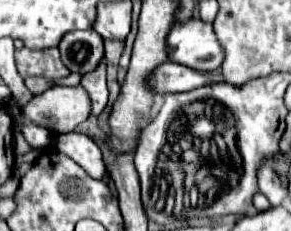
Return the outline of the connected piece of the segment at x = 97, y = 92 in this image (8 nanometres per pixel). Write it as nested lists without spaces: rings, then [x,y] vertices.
[[[103,58],[103,62],[99,62],[99,66],[85,74],[81,78],[81,84],[83,88],[89,92],[89,98],[91,98],[91,108],[93,108],[93,114],[99,116],[107,104],[107,86],[105,86],[105,68],[107,68],[107,60]]]

